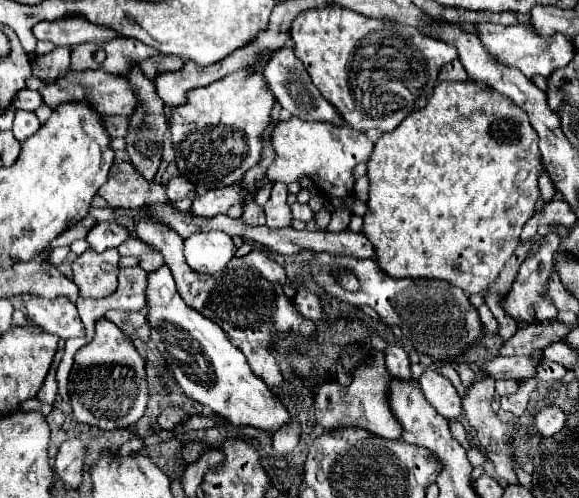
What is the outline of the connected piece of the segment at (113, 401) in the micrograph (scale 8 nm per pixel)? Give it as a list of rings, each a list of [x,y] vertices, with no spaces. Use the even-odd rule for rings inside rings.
[[[106,317],[96,321],[96,337],[74,357],[74,365],[68,377],[68,395],[74,419],[96,425],[104,431],[130,427],[146,411],[144,357],[134,349],[132,341]]]

